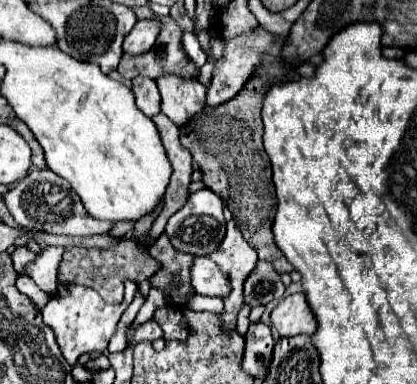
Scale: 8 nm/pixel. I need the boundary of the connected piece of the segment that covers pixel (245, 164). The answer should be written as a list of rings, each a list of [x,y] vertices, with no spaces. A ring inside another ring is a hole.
[[[264,54],[260,64],[256,66],[256,72],[252,72],[252,76],[248,78],[240,94],[236,94],[236,98],[216,108],[206,106],[184,128],[180,128],[180,140],[184,148],[188,148],[192,158],[200,164],[202,182],[226,202],[246,242],[258,252],[258,258],[268,260],[276,268],[276,272],[290,272],[292,266],[286,262],[286,258],[274,244],[274,236],[270,230],[276,214],[276,196],[274,196],[270,160],[262,148],[260,108],[262,108],[266,84],[274,82],[284,74],[294,74],[294,72],[280,66],[276,58]],[[240,124],[244,126],[244,132],[248,130],[248,138],[240,138]]]

